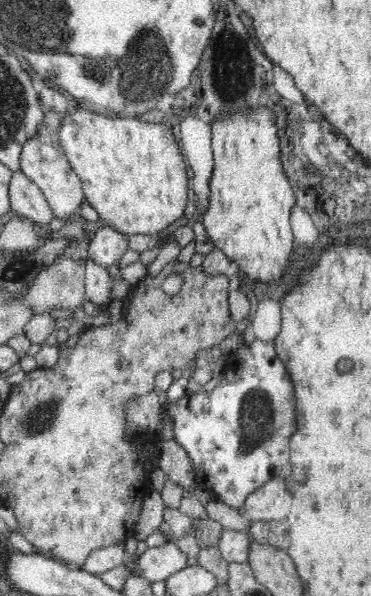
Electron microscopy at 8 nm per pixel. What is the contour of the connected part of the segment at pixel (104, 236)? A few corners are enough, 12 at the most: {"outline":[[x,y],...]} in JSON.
{"outline":[[100,227],[88,243],[88,259],[117,264],[129,249],[128,237]]}

